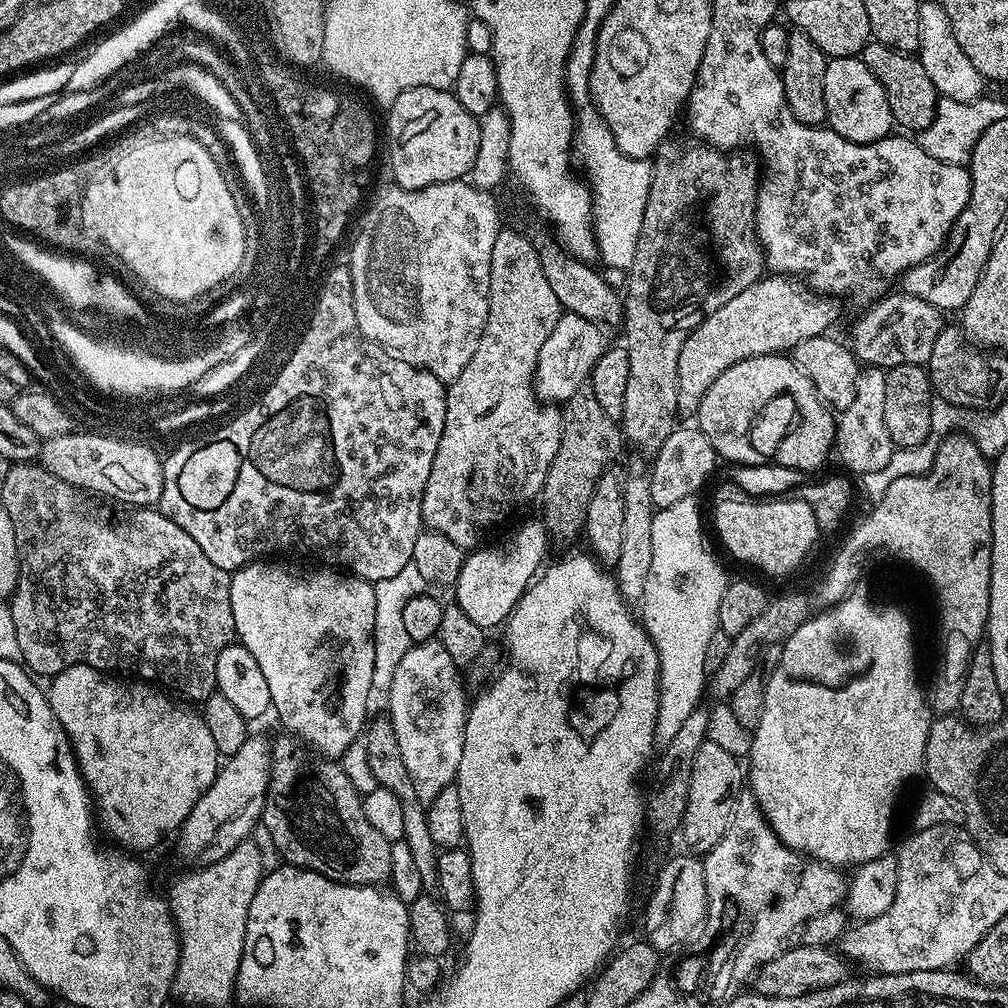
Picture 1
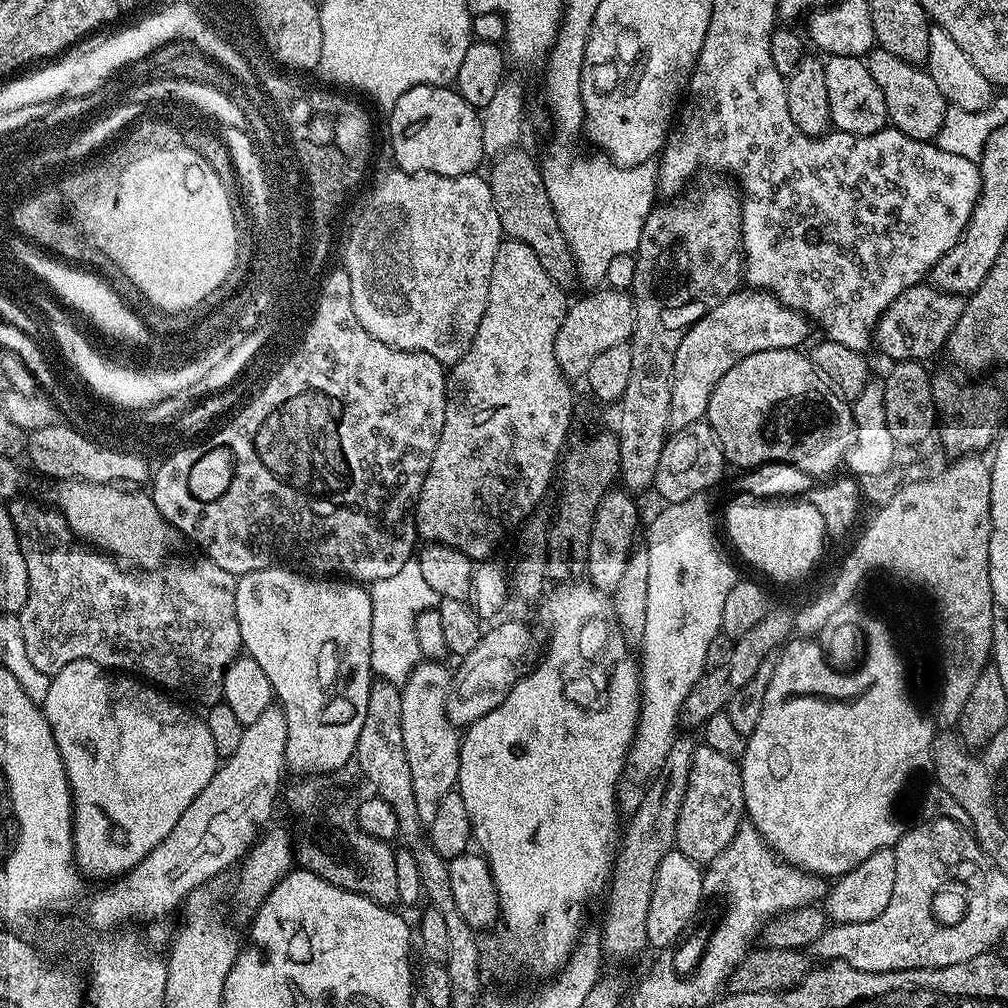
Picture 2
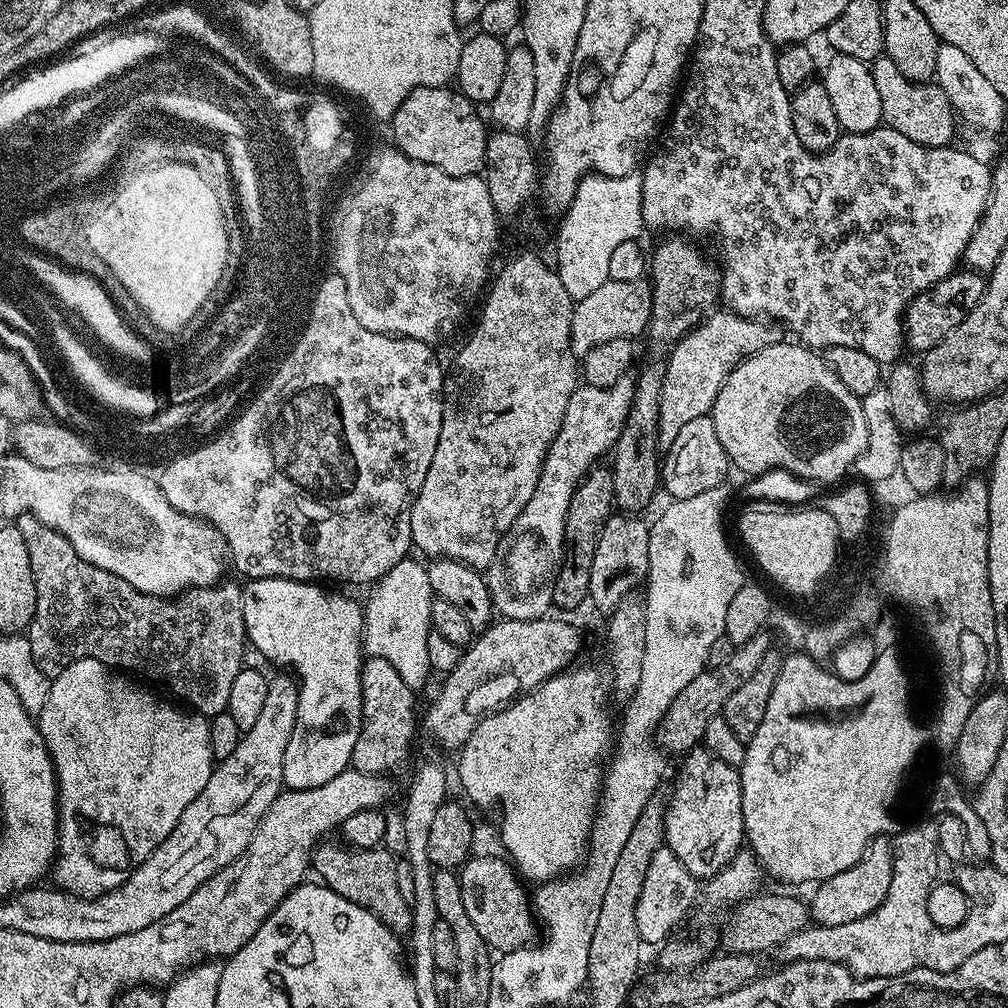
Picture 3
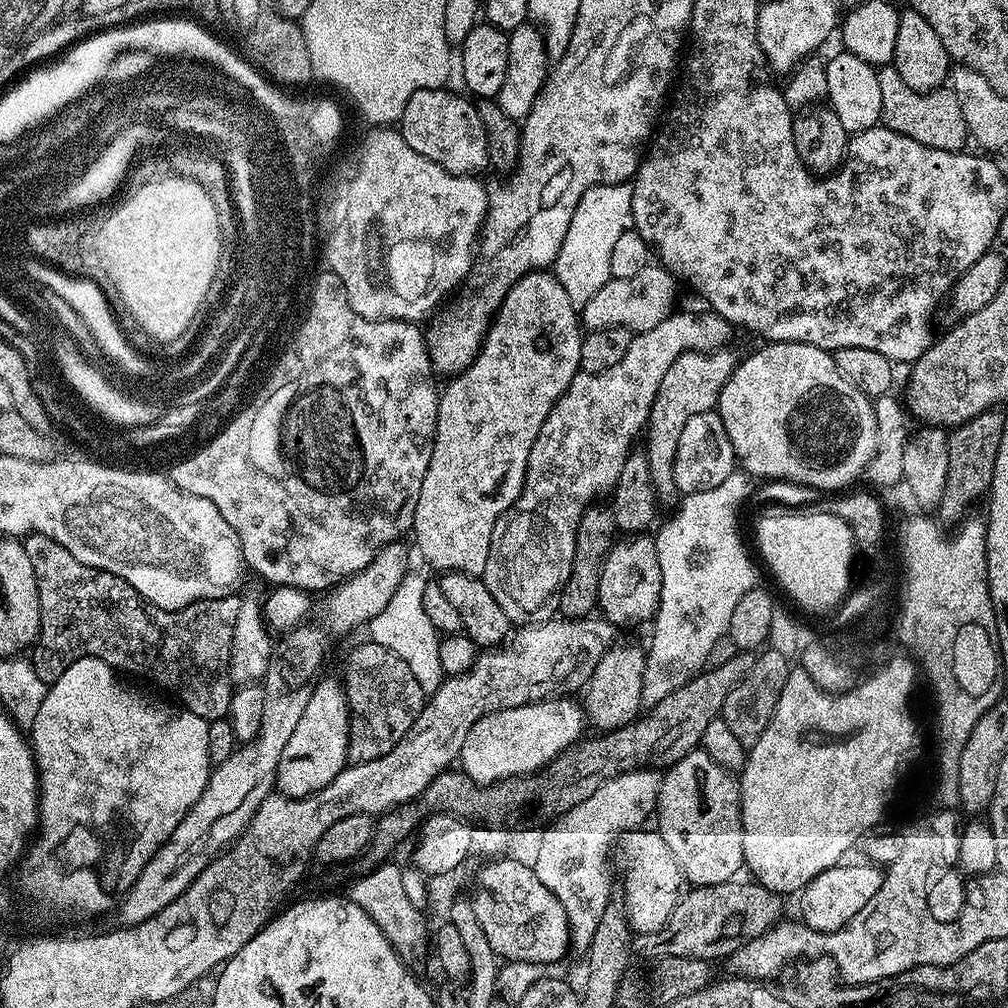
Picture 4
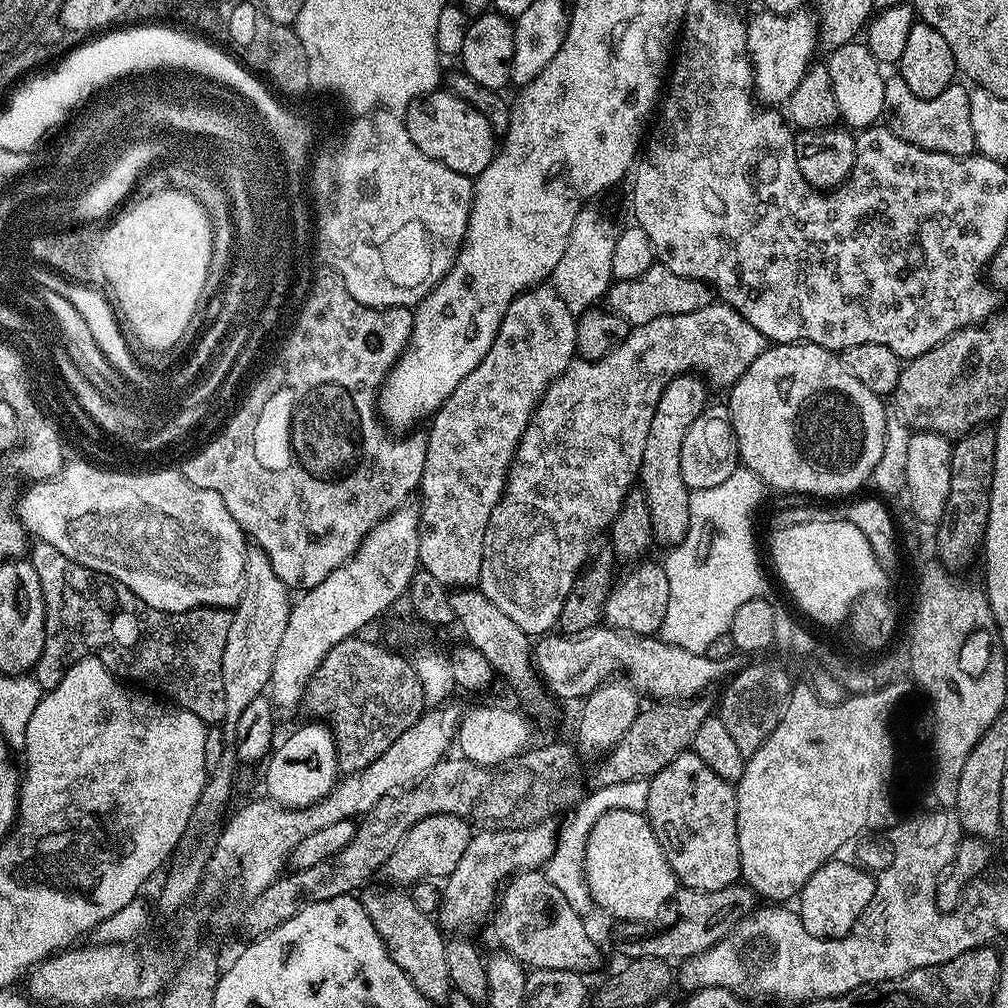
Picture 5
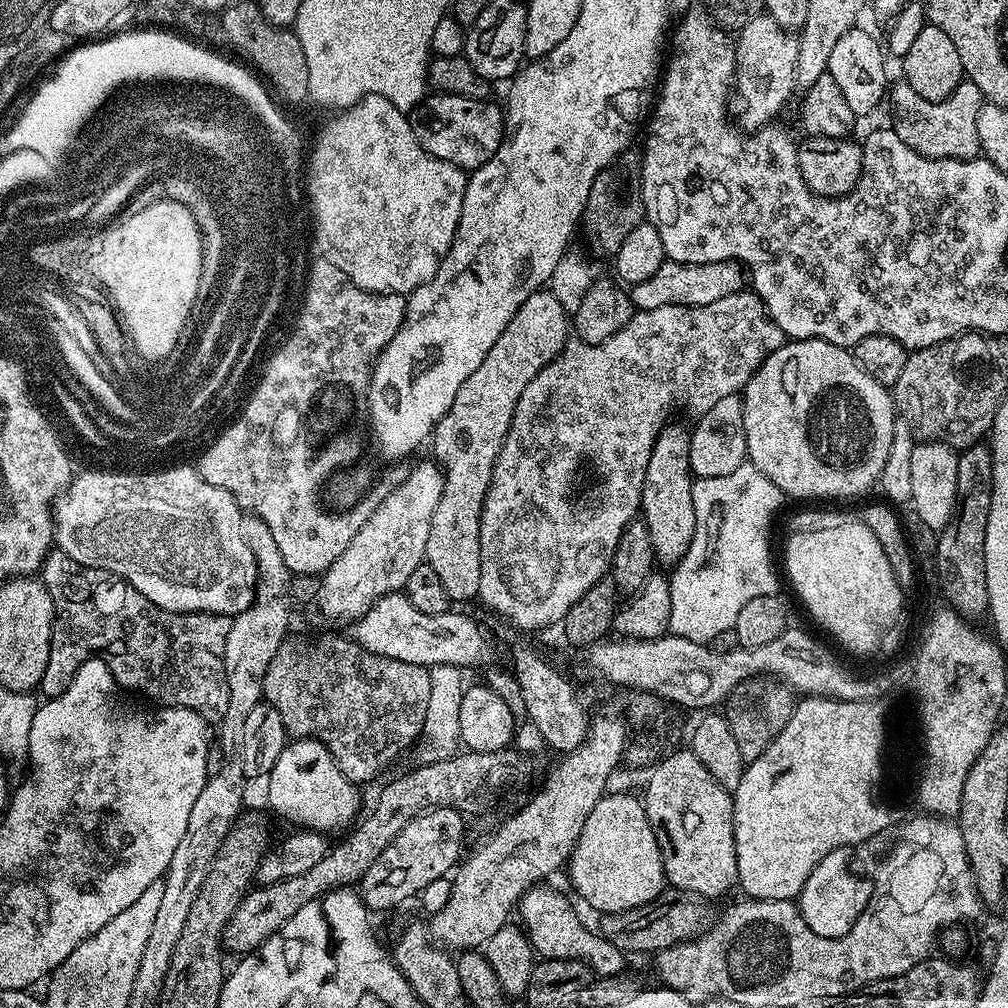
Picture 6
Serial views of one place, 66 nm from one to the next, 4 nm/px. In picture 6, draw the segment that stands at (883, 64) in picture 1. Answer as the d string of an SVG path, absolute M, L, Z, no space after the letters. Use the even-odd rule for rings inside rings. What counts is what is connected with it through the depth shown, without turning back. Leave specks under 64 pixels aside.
M903 82L891 85L886 96L887 103L892 103L892 131L918 154L932 160L975 160L981 155L978 138L978 114L982 97L980 91L970 82L962 82L945 100L930 102Z

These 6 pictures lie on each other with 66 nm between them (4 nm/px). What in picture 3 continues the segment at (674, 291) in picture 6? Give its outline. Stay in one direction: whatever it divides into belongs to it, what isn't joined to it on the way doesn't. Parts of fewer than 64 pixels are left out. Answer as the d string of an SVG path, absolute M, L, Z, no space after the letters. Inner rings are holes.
M608 279L605 284L598 286L594 294L587 298L575 301L572 309L572 321L570 322L570 342L572 343L572 355L583 358L588 351L593 350L596 344L609 342L610 339L637 338L648 332L648 319L652 317L652 289L643 279L636 281L614 281Z

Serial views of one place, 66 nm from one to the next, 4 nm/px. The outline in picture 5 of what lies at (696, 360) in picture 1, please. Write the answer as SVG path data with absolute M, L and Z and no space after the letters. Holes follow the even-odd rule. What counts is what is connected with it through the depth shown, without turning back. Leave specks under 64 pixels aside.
M696 374L676 376L666 386L654 410L654 418L650 418L650 434L642 450L638 482L650 506L652 535L659 543L661 540L667 546L679 545L690 526L690 490L682 478L682 438L686 438L686 430L694 426L694 418L702 415L710 404L709 385L699 378Z

